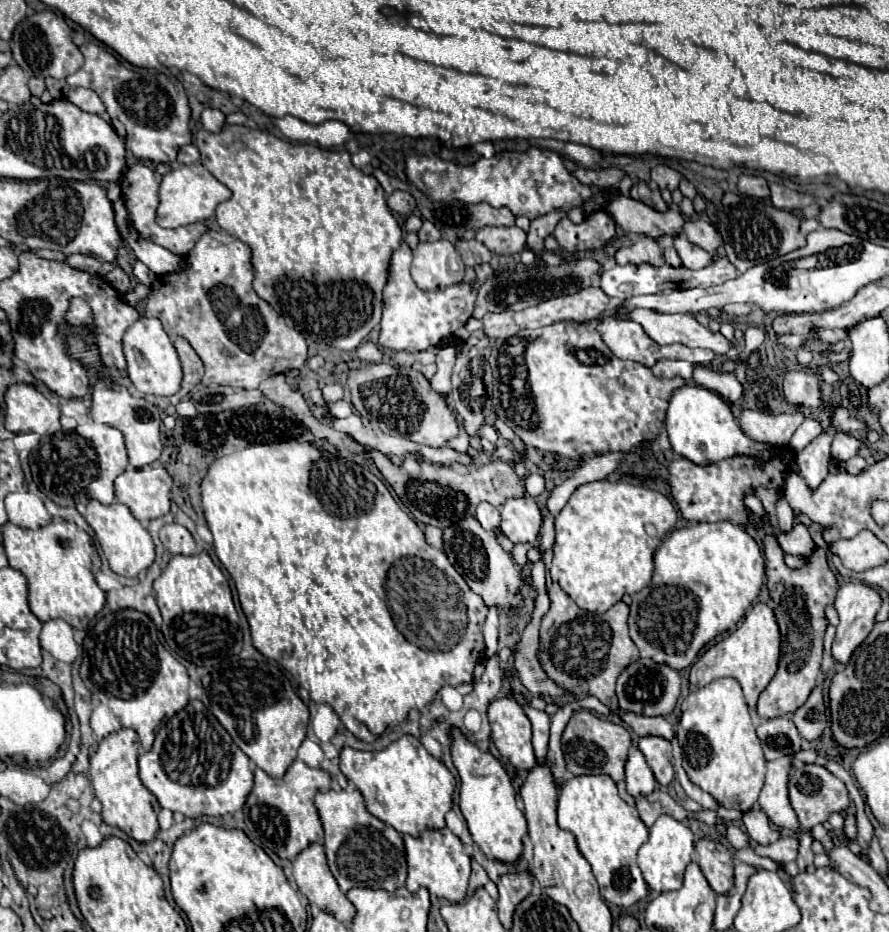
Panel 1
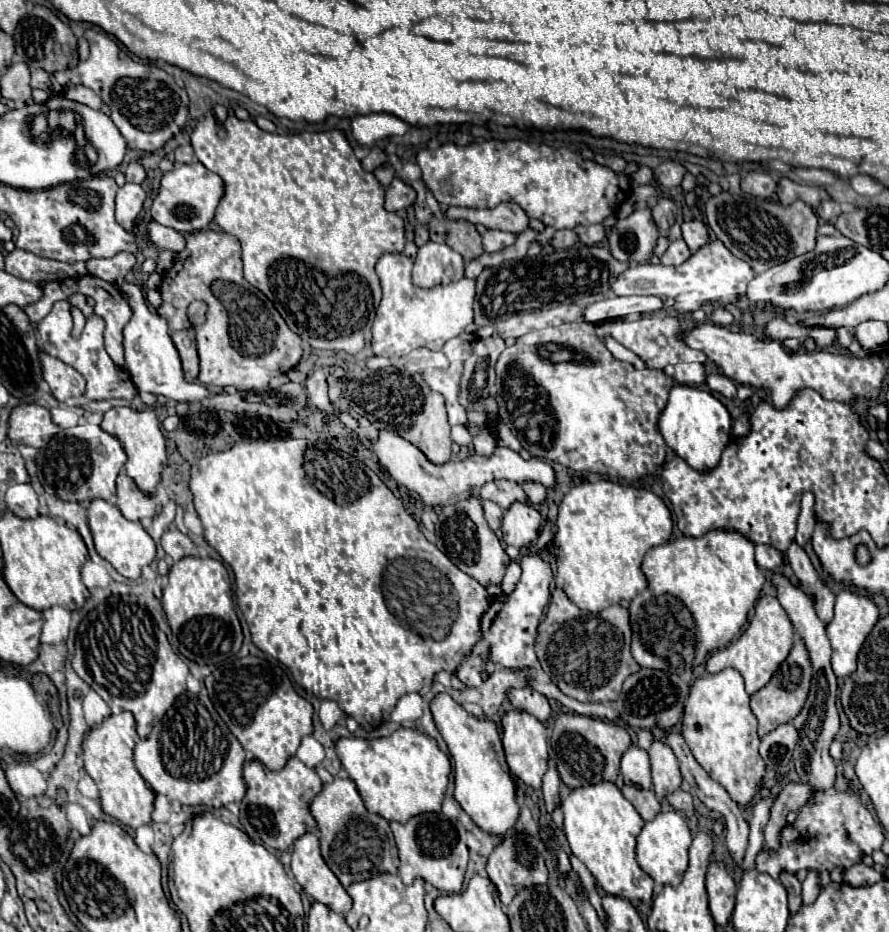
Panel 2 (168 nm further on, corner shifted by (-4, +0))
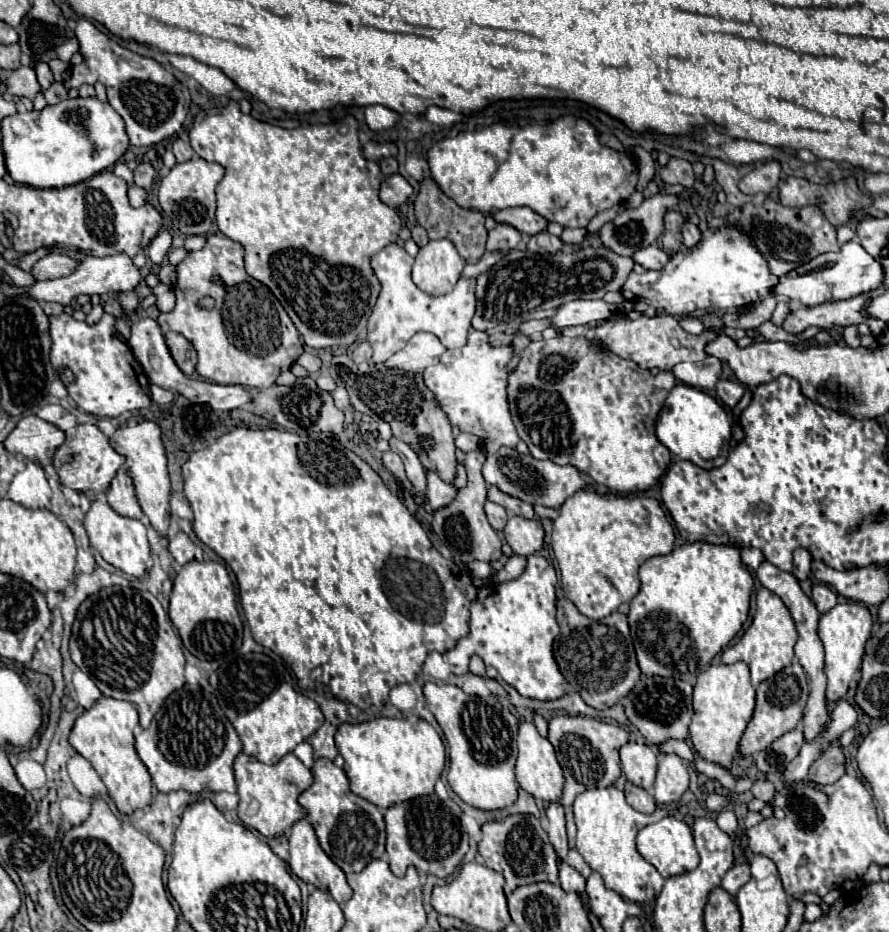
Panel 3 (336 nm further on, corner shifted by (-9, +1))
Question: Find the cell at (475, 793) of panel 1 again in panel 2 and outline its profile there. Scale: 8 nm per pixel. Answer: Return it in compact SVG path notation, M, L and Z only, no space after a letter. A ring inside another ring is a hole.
M440 692L432 698L430 710L454 760L454 798L484 832L506 834L506 830L518 820L520 804L516 800L514 780L508 774L504 760L500 724L486 716L478 718L468 714L464 706L446 692Z

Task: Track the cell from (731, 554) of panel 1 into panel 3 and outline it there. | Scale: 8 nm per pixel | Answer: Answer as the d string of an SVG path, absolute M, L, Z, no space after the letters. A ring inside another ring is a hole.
M701 541L685 543L673 549L669 555L647 559L639 567L639 579L641 591L631 601L629 627L641 671L645 675L675 677L695 683L697 675L709 667L711 659L741 631L749 615L755 581L741 559L741 549L733 545L711 545Z

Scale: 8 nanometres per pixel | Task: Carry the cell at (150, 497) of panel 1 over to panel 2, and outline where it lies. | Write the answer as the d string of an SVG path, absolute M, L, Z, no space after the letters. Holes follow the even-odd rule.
M124 472L118 474L116 480L116 506L128 520L142 520L146 516L156 514L156 504L152 496L146 496L138 490L132 478L128 478Z

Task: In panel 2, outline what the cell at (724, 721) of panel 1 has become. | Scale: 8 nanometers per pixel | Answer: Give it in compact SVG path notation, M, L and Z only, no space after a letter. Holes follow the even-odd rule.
M728 668L694 682L686 700L682 736L698 764L728 790L736 804L748 806L754 800L766 768L758 754L760 738L756 734L756 718L750 710L750 696L744 690L744 680L738 670Z

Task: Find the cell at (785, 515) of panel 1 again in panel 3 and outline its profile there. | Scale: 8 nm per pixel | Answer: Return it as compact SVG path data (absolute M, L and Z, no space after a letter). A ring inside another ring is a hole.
M815 583L811 589L811 597L819 609L819 613L827 613L831 607L837 605L837 595L823 583Z

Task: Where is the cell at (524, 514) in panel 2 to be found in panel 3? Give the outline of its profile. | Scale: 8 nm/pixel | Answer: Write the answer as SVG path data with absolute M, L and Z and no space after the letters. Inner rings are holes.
M511 517L503 533L517 555L531 555L543 547L543 525L539 519Z

